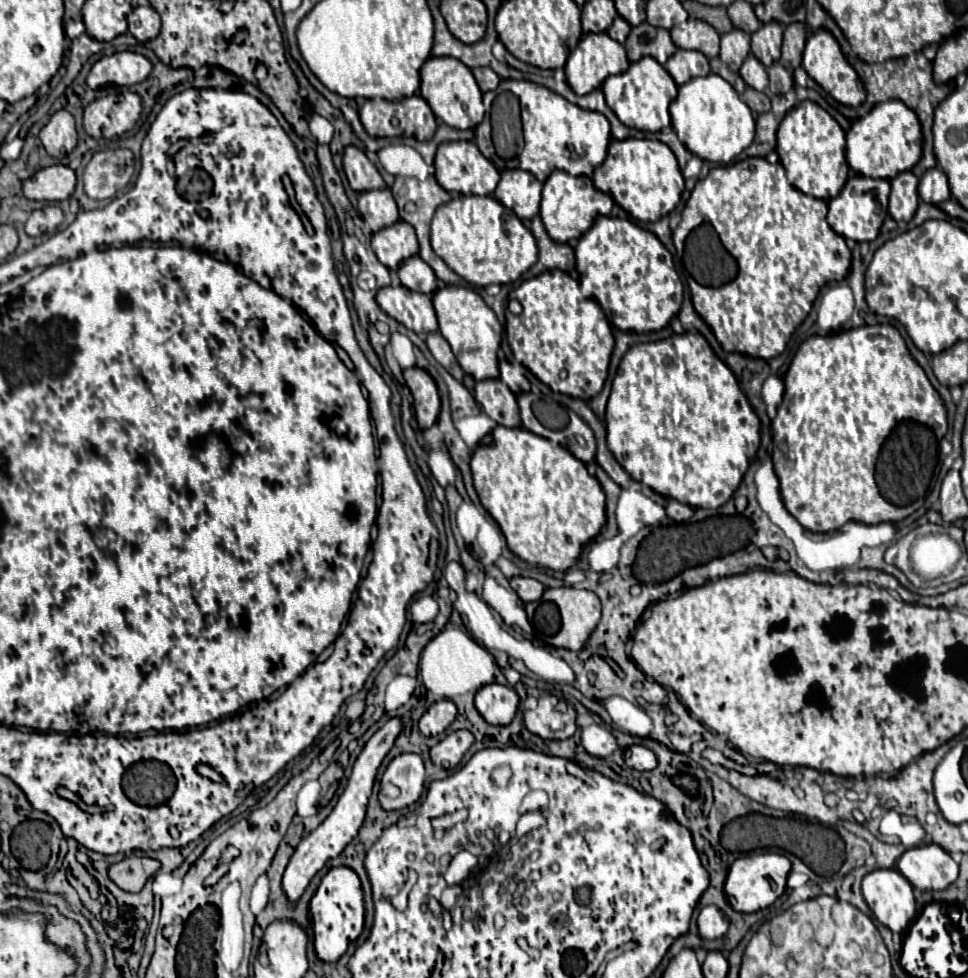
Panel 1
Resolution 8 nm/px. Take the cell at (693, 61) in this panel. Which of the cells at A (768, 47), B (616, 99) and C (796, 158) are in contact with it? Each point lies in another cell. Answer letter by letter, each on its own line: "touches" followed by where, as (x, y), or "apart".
A: apart
B: touches (670, 75)
C: apart

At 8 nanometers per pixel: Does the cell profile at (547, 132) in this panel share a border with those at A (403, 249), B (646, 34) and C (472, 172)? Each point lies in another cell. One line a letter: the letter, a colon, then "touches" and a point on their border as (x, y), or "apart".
A: apart
B: apart
C: apart

